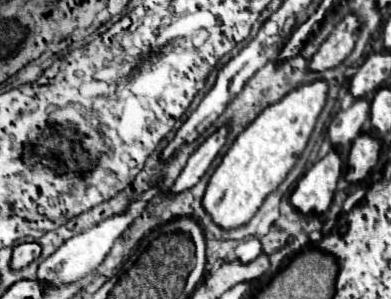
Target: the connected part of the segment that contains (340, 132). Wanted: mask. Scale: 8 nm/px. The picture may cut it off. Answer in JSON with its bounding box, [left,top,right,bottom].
[328,98,370,152]

